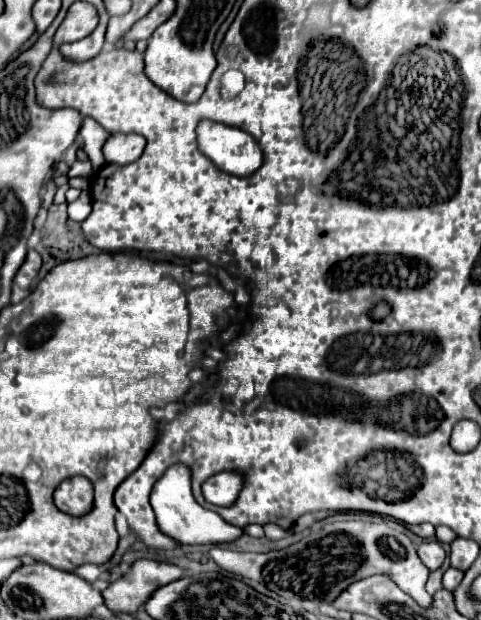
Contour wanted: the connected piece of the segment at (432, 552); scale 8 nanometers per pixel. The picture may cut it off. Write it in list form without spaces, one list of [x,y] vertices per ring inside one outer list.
[[[428,540],[428,542],[422,542],[422,544],[418,546],[418,556],[420,556],[420,560],[426,564],[428,570],[436,570],[436,568],[442,566],[446,552],[444,552],[444,548],[440,546],[440,542]]]

